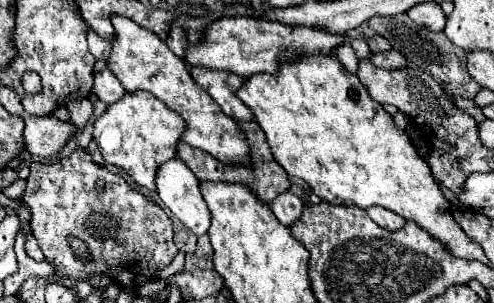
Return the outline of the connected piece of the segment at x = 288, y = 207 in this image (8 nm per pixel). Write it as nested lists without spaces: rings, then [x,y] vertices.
[[[285,193],[285,195],[279,195],[279,197],[271,203],[271,211],[275,213],[275,217],[277,217],[285,227],[291,227],[291,225],[301,217],[303,201],[301,201],[301,197],[297,197],[295,193]]]

